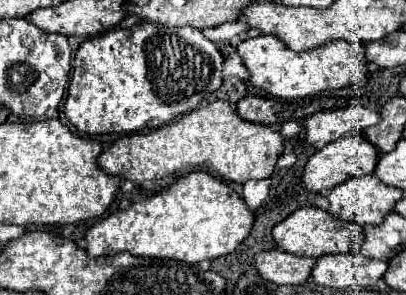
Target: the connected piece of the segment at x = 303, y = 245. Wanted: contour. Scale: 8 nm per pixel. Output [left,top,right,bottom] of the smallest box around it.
[272,207,364,257]

